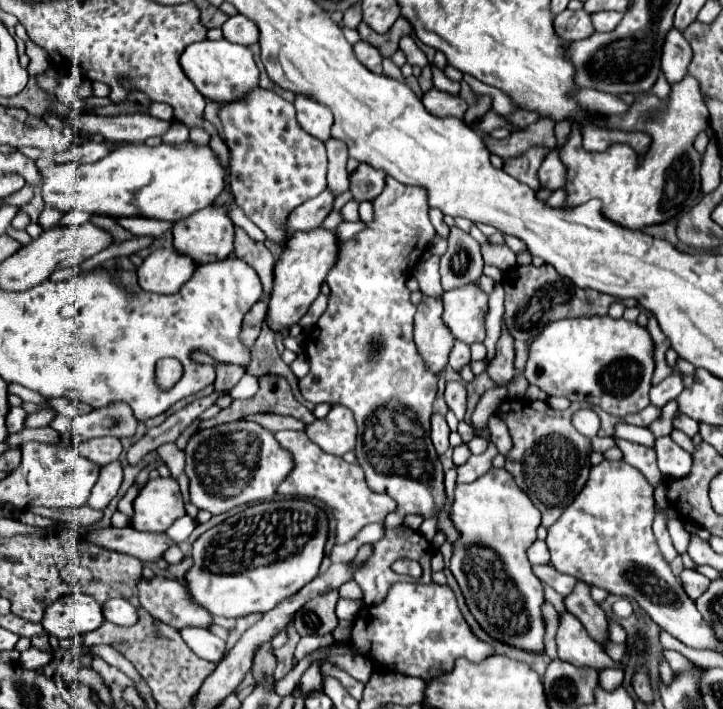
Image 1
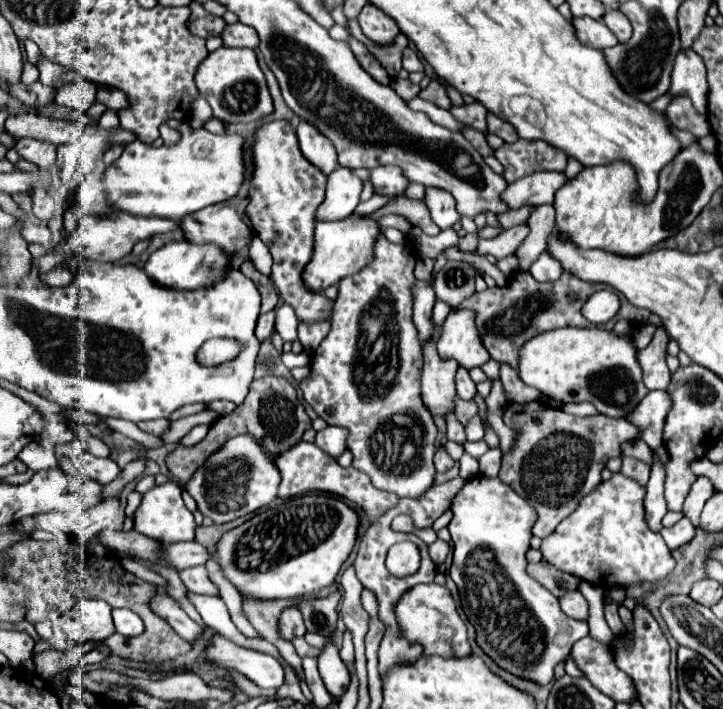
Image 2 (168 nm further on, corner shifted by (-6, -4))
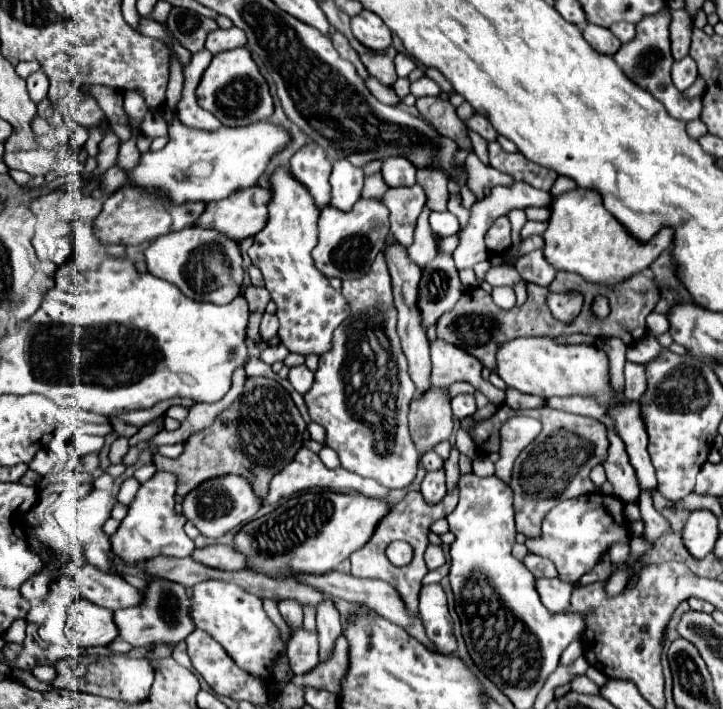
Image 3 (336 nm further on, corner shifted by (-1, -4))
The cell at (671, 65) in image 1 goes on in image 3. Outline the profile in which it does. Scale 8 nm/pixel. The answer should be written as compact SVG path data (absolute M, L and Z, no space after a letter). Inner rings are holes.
M685 56L683 60L675 62L673 70L671 70L671 76L673 76L673 84L675 84L675 88L679 92L687 90L695 82L695 78L697 78L697 64L695 64L695 60Z

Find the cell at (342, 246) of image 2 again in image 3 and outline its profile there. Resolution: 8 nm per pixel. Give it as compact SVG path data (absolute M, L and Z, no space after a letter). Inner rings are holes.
M359 198L349 212L335 206L325 206L319 214L319 242L313 250L315 266L329 278L361 278L371 268L375 256L383 250L389 234L387 206L375 198Z

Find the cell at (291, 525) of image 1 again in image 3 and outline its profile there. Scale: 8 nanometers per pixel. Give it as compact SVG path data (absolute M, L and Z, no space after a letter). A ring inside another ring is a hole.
M309 490L299 496L289 498L273 512L245 524L235 536L235 548L245 554L251 570L265 572L277 578L289 578L293 574L325 574L327 570L335 570L345 558L349 558L355 550L367 544L373 536L377 524L391 512L387 500L369 498L359 492L331 492L331 490Z

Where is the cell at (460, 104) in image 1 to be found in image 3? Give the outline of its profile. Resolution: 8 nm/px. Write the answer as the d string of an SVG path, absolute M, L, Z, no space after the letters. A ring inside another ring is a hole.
M473 114L469 120L465 120L465 124L467 124L467 128L471 128L471 130L475 130L475 132L479 132L485 140L497 140L497 132L493 130L493 126L491 126L491 122L485 118L485 116L479 116L479 114Z

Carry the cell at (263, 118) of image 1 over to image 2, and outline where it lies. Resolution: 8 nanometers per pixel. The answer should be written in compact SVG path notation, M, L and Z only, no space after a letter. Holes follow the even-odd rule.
M274 120L260 126L254 132L252 142L252 178L248 190L248 206L246 216L252 222L256 236L268 244L274 264L272 264L272 280L278 286L286 304L296 310L298 320L302 322L318 322L330 316L332 304L324 294L308 292L302 284L302 270L312 258L314 246L314 212L316 206L324 200L326 176L320 168L312 166L304 158L298 146L296 130L286 120Z

